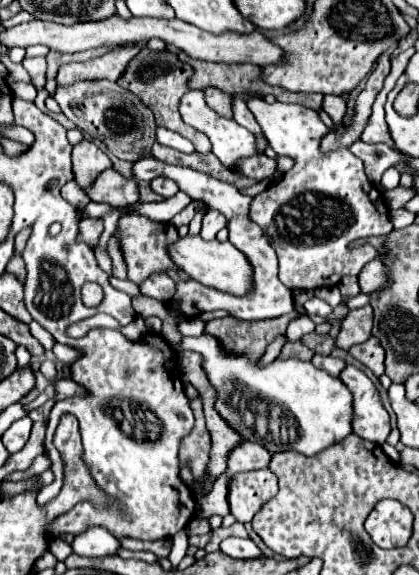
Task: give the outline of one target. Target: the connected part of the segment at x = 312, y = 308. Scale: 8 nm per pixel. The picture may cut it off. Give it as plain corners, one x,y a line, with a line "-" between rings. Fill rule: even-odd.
313,296
313,298
309,298
305,304
305,310
307,310
307,314
317,314
317,316
329,316
331,312
333,312
333,308
325,302
325,300
321,300
321,298
317,298
317,296

